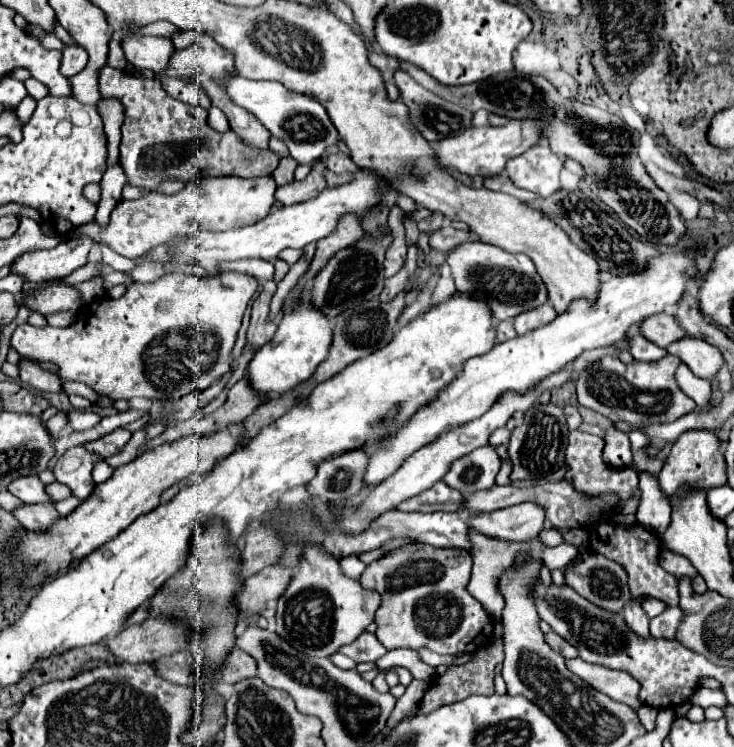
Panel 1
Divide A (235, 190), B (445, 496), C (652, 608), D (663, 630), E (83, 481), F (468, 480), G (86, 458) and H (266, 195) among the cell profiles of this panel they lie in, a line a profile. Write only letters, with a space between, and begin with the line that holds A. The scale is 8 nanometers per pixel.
A H
B
C
D
E G
F

